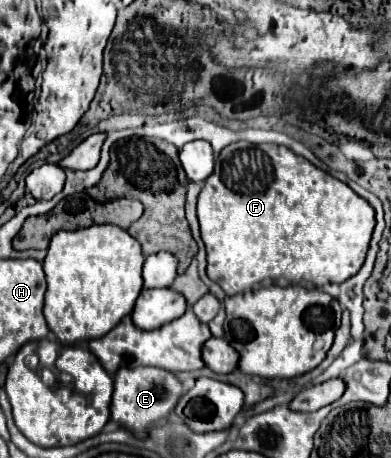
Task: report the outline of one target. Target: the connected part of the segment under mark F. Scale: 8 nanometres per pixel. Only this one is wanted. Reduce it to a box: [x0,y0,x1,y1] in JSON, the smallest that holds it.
[198,141,374,295]

